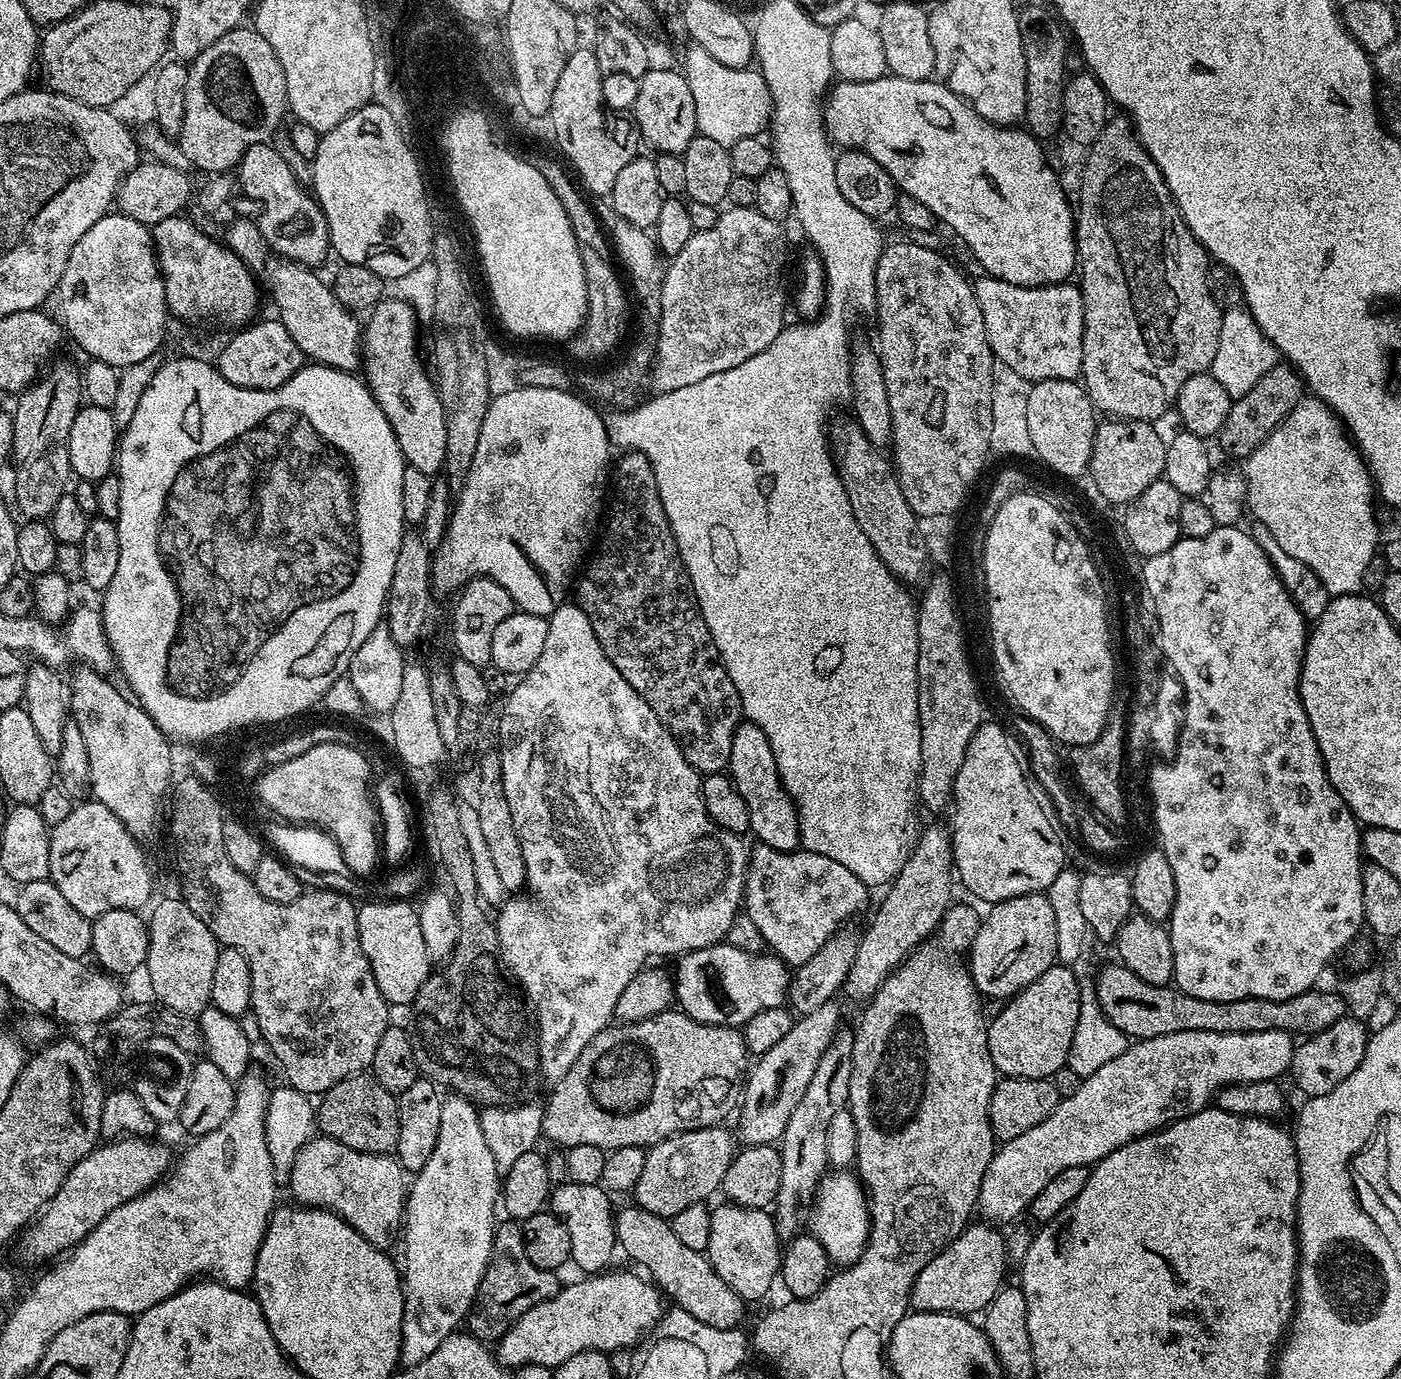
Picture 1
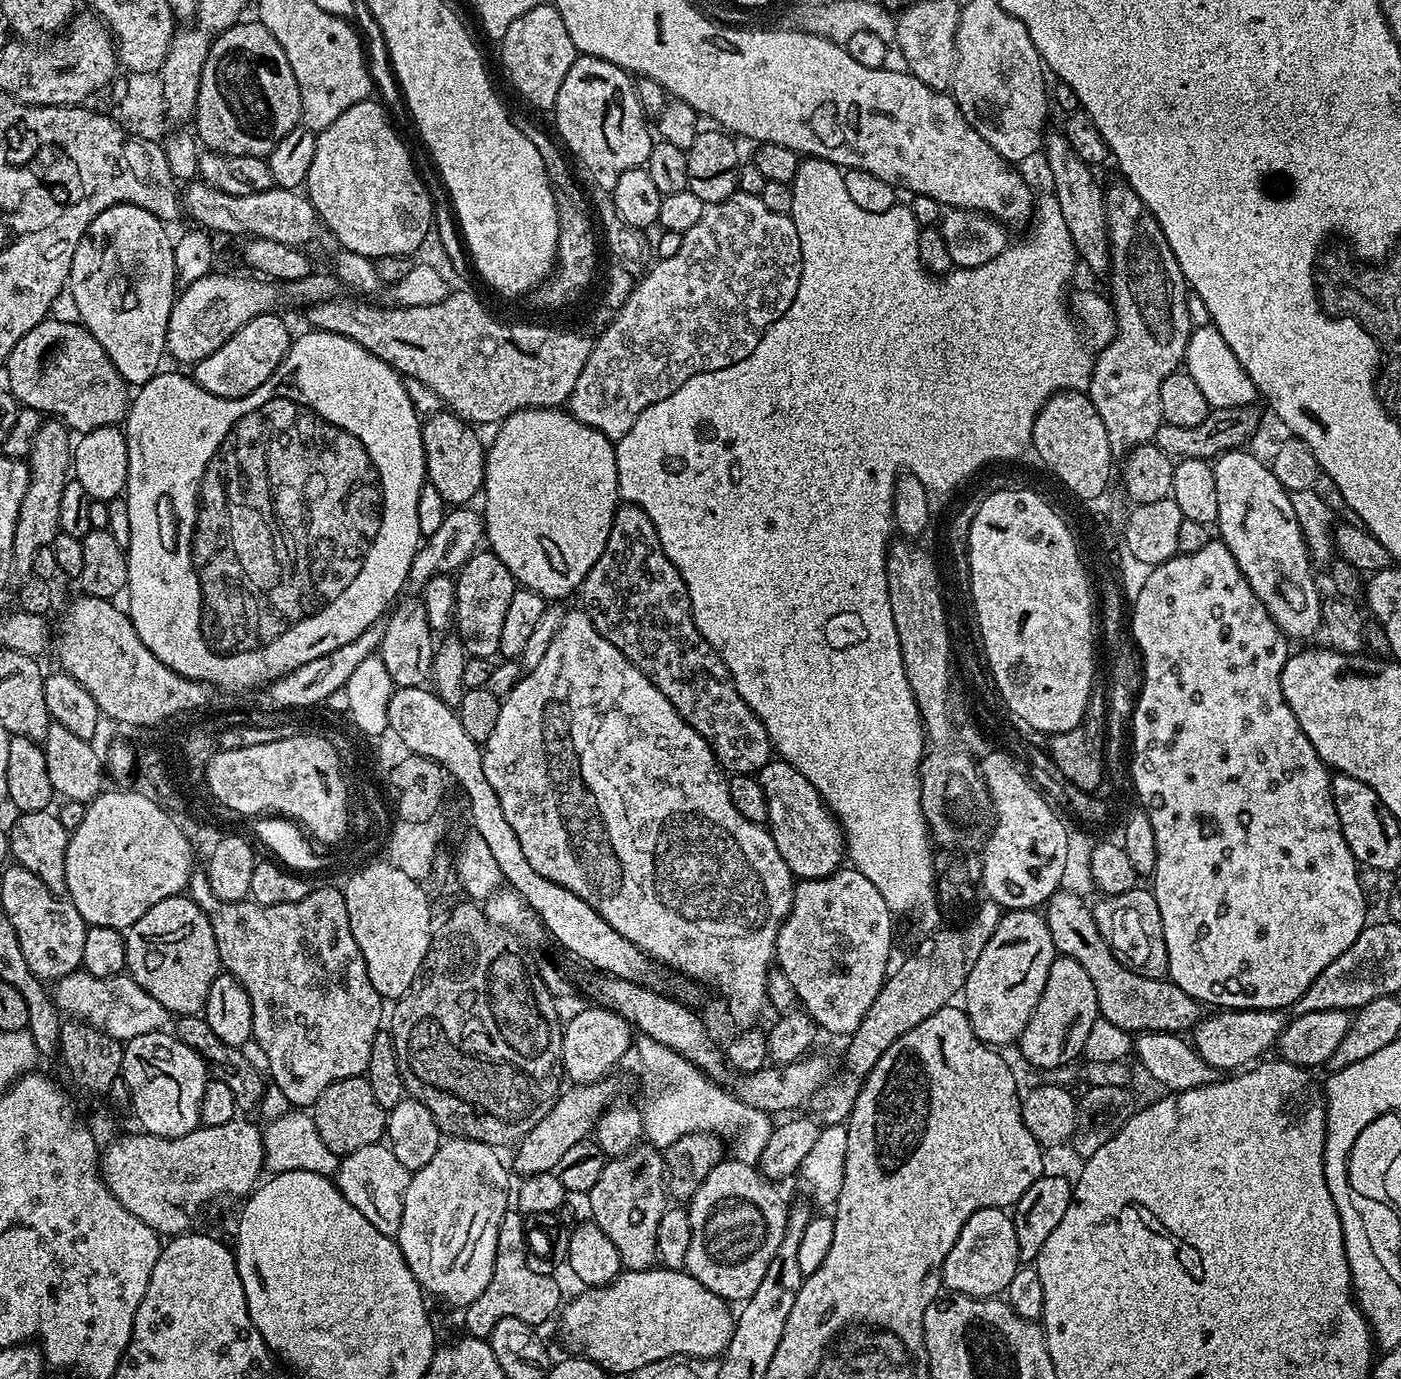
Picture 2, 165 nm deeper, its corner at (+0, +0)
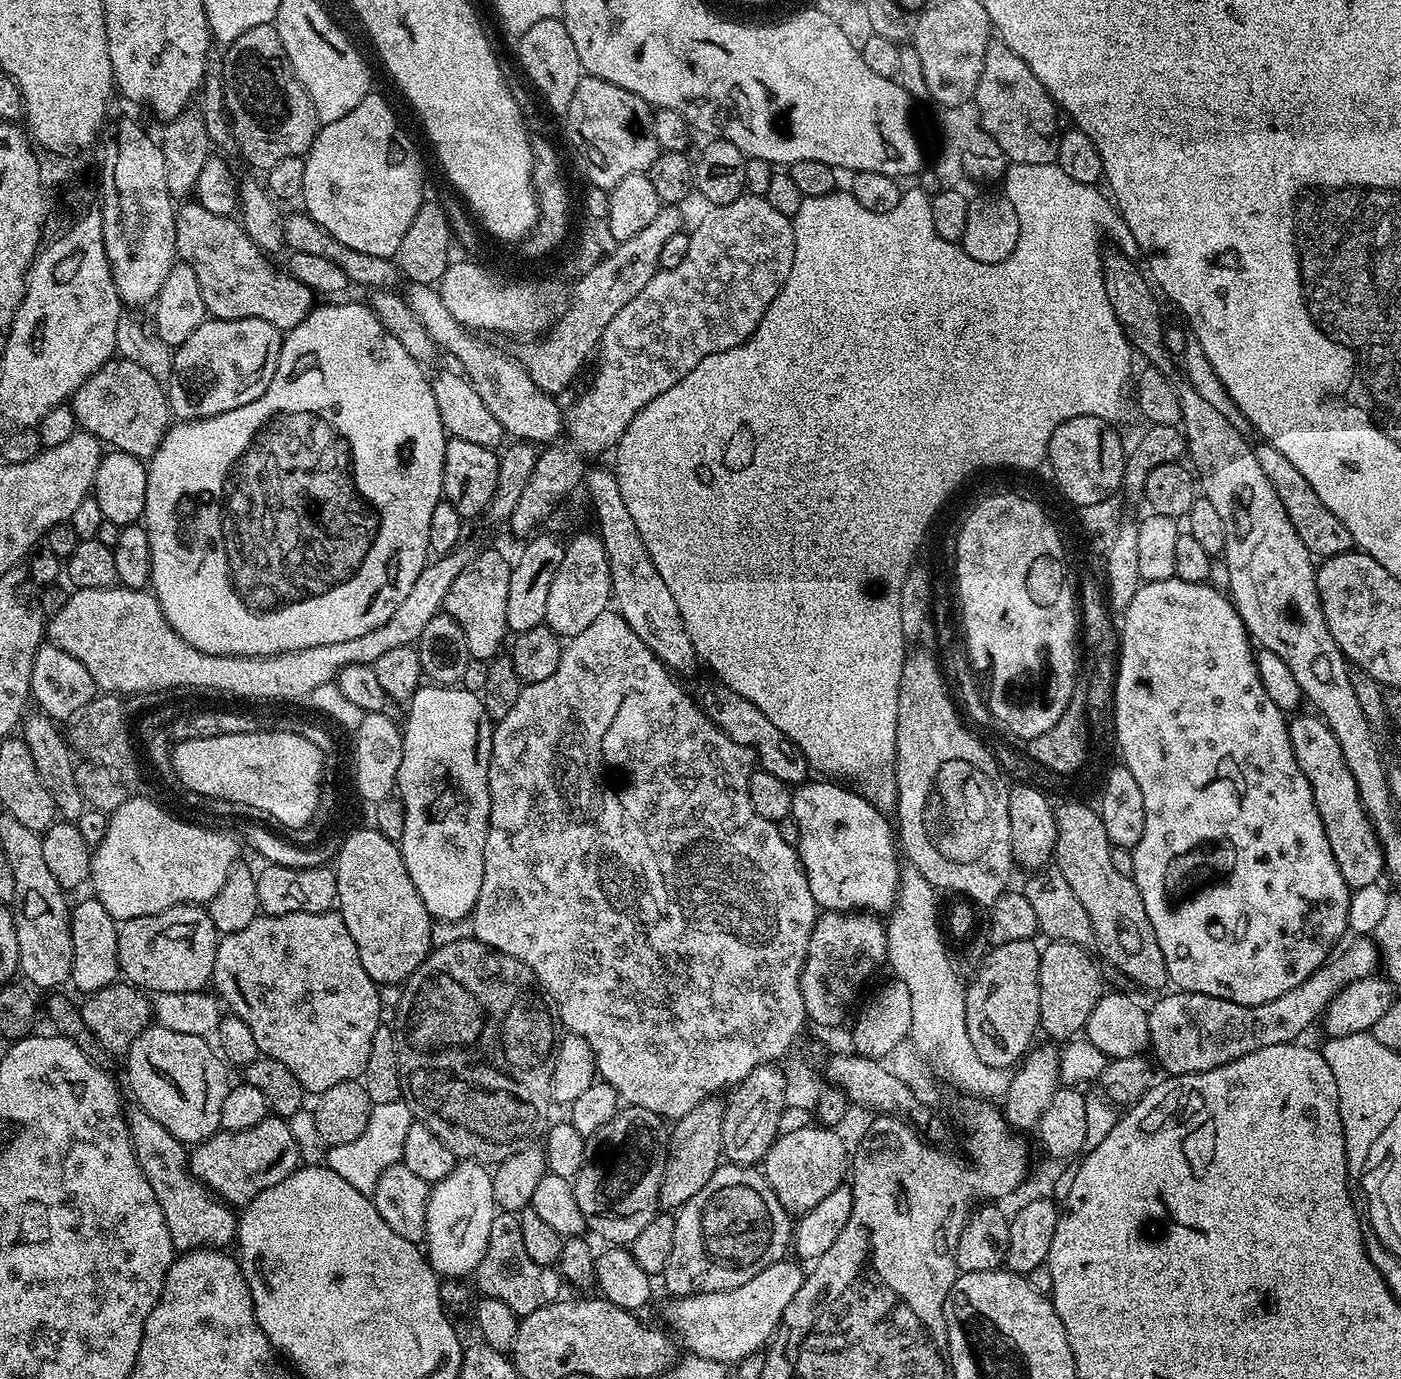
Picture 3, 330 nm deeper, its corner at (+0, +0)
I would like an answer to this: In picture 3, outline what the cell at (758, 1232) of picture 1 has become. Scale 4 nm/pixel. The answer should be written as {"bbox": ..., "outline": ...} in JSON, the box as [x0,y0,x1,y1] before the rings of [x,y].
{"bbox":[662,1163,794,1298],"outline":[[[721,1163],[714,1174],[710,1174],[710,1182],[706,1182],[706,1186],[702,1186],[702,1190],[698,1190],[698,1194],[694,1194],[690,1202],[680,1207],[675,1218],[674,1246],[670,1250],[670,1262],[666,1262],[662,1283],[676,1298],[725,1292],[750,1282],[750,1278],[766,1270],[766,1266],[785,1259],[787,1252],[784,1251],[789,1251],[794,1235],[790,1214],[784,1209],[782,1202],[778,1202],[763,1171],[747,1164]]]}

